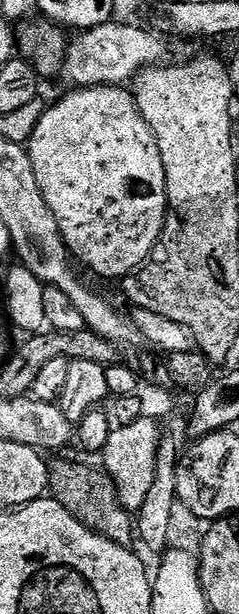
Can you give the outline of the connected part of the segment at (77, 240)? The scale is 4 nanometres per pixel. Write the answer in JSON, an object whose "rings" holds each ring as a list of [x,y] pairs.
{"rings":[[[104,85],[101,87],[84,87],[82,89],[68,90],[64,99],[59,99],[55,104],[48,106],[37,127],[32,133],[30,142],[26,144],[28,156],[32,161],[33,173],[36,174],[37,185],[45,197],[45,205],[53,213],[53,217],[59,223],[60,233],[67,245],[67,249],[78,262],[83,262],[91,271],[104,275],[107,279],[119,279],[122,275],[138,272],[144,266],[143,263],[151,255],[151,250],[156,250],[160,242],[163,228],[169,214],[169,196],[167,193],[167,178],[165,177],[165,165],[161,153],[157,149],[157,141],[135,104],[135,96],[130,90],[119,85]]]}

